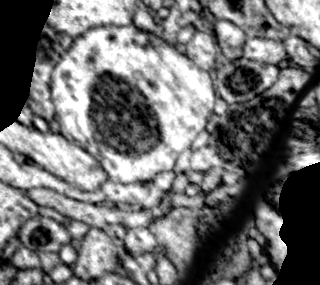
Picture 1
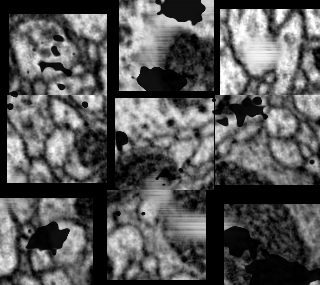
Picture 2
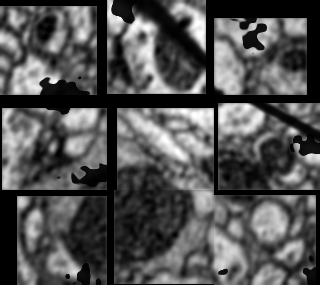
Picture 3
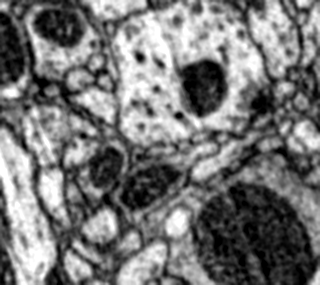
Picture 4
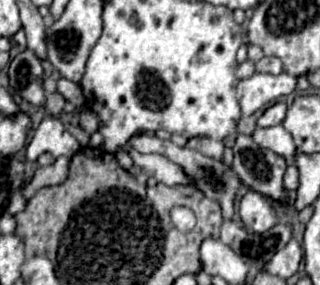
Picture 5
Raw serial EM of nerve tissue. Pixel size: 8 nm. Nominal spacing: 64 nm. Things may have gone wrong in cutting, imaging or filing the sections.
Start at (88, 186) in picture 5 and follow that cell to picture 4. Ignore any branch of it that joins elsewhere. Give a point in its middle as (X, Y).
(258, 237)

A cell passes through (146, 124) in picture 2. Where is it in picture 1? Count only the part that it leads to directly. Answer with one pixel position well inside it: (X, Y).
(128, 99)

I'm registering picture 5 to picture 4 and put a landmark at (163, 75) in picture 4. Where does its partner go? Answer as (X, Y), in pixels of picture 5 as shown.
(190, 68)

